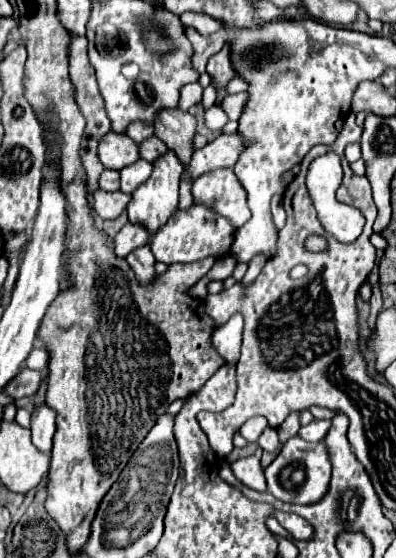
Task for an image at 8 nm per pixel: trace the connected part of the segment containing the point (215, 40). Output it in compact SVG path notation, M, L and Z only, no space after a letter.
M185 27L185 35L187 35L187 39L191 41L191 45L193 45L193 49L195 49L193 65L195 65L197 71L203 73L203 71L205 71L205 65L207 65L207 59L209 59L211 55L215 55L215 53L223 47L225 39L223 39L221 31L215 33L215 35L211 35L211 37L203 37L203 35L199 35L193 27Z

